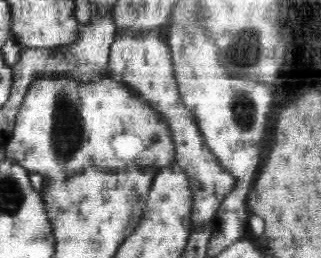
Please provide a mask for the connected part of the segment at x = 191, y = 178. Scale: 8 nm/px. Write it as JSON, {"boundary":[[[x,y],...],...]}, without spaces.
{"boundary":[[[161,32],[117,34],[112,41],[107,71],[111,79],[122,83],[147,102],[148,106],[156,111],[160,121],[168,126],[168,131],[173,137],[175,162],[188,176],[189,188],[193,195],[192,216],[190,217],[192,229],[202,230],[204,226],[211,225],[221,200],[233,187],[234,179],[222,169],[217,157],[209,150],[209,147],[206,147],[205,139],[192,111],[182,103],[175,71],[172,67],[171,53],[168,51],[167,42]]]}

